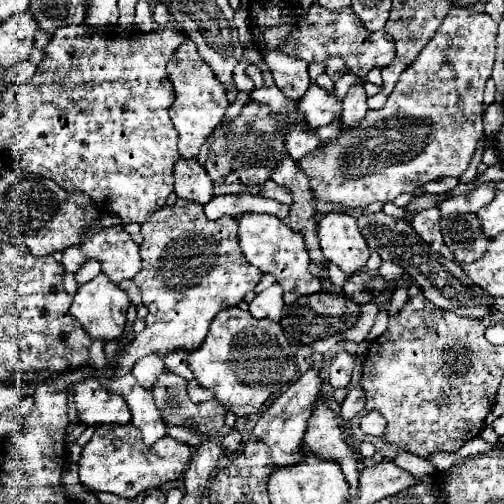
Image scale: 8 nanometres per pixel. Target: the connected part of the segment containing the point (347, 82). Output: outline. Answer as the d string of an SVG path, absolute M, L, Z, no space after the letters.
M348 73L348 75L344 75L342 79L338 79L334 83L334 93L336 93L338 99L344 99L344 93L348 93L348 89L352 87L352 81L356 81L356 75Z

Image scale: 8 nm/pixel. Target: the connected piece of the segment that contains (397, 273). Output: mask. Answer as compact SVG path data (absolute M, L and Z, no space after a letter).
M384 261L382 265L380 265L380 269L378 269L378 273L392 283L392 281L398 280L402 274L404 273L401 266L396 265L395 263L390 263L390 261Z

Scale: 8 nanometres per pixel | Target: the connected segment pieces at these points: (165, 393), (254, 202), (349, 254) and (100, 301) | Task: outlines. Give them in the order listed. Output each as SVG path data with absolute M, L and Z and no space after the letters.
M162 373L152 389L152 395L166 425L202 429L206 437L216 437L224 427L226 413L220 401L192 403L186 393L186 379L174 373Z
M232 193L232 195L214 197L210 203L204 205L204 213L208 219L220 219L224 215L232 215L238 219L244 213L268 213L276 215L284 223L288 223L290 219L286 205L270 201L266 197L254 197L252 193Z
M328 213L318 223L318 237L324 257L346 275L354 275L366 267L370 249L364 237L360 237L354 217L344 213Z
M100 273L90 283L84 283L78 287L78 293L74 295L74 303L70 307L70 313L82 323L82 327L88 331L88 335L92 339L114 341L124 335L128 305L130 305L130 301L128 301L126 291L122 291L118 285L108 281L108 277L104 273Z

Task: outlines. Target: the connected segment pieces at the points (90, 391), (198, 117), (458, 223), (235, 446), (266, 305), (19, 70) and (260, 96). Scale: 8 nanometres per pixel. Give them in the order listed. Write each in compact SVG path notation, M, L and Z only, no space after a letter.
M96 377L76 383L74 403L78 409L78 419L84 425L126 425L130 421L130 409L126 401L118 395L110 395L110 391Z
M186 41L186 45L180 45L180 49L176 49L172 59L168 61L168 79L172 81L176 91L174 105L170 107L170 119L180 135L178 149L184 159L194 159L200 153L200 147L204 145L206 137L222 121L230 105L226 97L226 87L216 79L212 69L208 69L208 65L202 61L194 41Z
M476 213L456 215L454 221L440 221L440 225L448 249L460 263L474 263L476 259L482 259L488 247L488 237L484 235Z
M232 429L232 431L222 439L222 449L230 451L230 453L236 453L236 451L240 449L240 443L242 443L242 435L240 435L236 429Z
M272 285L268 289L264 289L262 293L258 293L252 303L250 303L250 315L256 319L272 319L272 321L280 321L282 315L282 287L280 285Z
M22 61L20 65L14 65L6 71L4 75L4 85L10 85L10 83L24 83L28 79L32 79L36 73L36 67L28 61Z
M262 85L262 87L252 89L252 91L250 91L250 99L258 101L260 105L270 107L274 113L278 113L278 111L282 111L282 109L288 109L290 121L294 121L296 103L294 103L294 101L288 101L288 99L284 97L284 93L280 93L280 89L276 89L276 85Z

